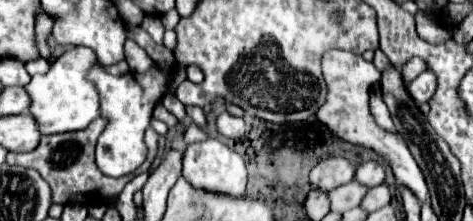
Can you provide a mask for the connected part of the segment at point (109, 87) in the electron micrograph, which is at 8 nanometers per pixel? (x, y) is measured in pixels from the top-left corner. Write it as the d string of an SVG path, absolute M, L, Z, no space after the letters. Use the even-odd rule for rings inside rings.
M155 62L153 68L147 70L145 74L127 72L123 76L113 76L107 74L99 64L93 66L93 70L89 70L89 80L97 86L101 98L101 116L107 118L107 126L97 142L97 166L103 174L117 178L135 172L143 164L147 156L143 134L149 128L153 108L167 94L167 86L171 80L169 74L171 66L163 62Z

